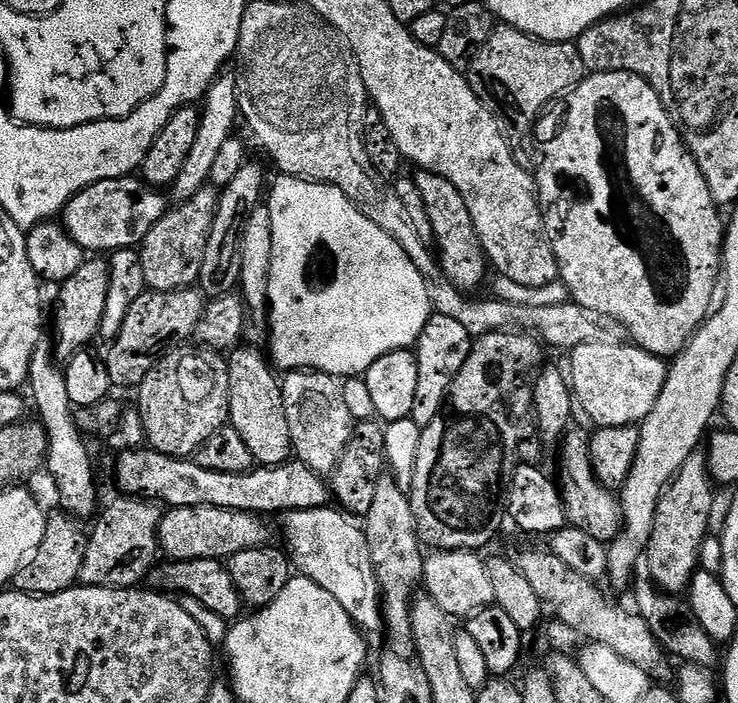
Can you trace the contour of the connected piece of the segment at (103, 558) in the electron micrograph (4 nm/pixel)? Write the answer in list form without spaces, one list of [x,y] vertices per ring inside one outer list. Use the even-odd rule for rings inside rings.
[[[144,498],[116,500],[100,516],[96,529],[87,537],[85,560],[79,583],[89,588],[135,589],[157,563],[162,512]],[[148,503],[148,504],[147,504]],[[156,507],[156,508],[155,508]],[[138,583],[138,584],[136,584]]]

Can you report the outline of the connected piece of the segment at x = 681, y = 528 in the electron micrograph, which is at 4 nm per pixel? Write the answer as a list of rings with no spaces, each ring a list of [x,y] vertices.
[[[697,450],[690,454],[676,479],[661,494],[657,504],[660,520],[654,518],[653,528],[656,536],[650,534],[646,549],[646,564],[652,576],[668,592],[682,593],[689,587],[693,573],[700,563],[700,547],[704,544],[704,535],[708,532],[708,523],[712,520],[712,488],[714,481],[708,470],[709,457]]]

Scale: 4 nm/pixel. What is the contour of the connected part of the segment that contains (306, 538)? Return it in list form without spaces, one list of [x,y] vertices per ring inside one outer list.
[[[329,506],[326,508],[315,508],[314,510],[308,510],[308,511],[294,511],[294,512],[288,512],[283,515],[282,520],[284,520],[282,526],[284,528],[284,536],[286,539],[288,539],[288,552],[290,555],[292,555],[291,563],[294,565],[296,563],[295,571],[299,573],[301,576],[305,576],[307,580],[313,580],[315,584],[318,586],[322,586],[322,590],[326,590],[326,594],[330,594],[333,598],[336,599],[338,602],[338,606],[342,606],[342,610],[346,610],[346,614],[349,618],[352,619],[353,624],[356,625],[357,628],[360,629],[361,633],[369,634],[368,632],[380,632],[383,633],[385,631],[384,626],[384,617],[382,615],[382,593],[380,591],[379,584],[375,582],[369,582],[369,584],[356,584],[356,536],[358,540],[358,528],[356,525],[356,528],[353,523],[353,521],[343,512],[339,509],[336,509],[335,507]]]

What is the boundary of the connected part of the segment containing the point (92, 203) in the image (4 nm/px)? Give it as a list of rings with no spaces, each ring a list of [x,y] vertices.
[[[135,175],[121,180],[103,180],[84,188],[64,207],[62,227],[68,237],[88,254],[111,254],[143,244],[146,234],[169,211],[170,200],[163,191],[144,183]]]

